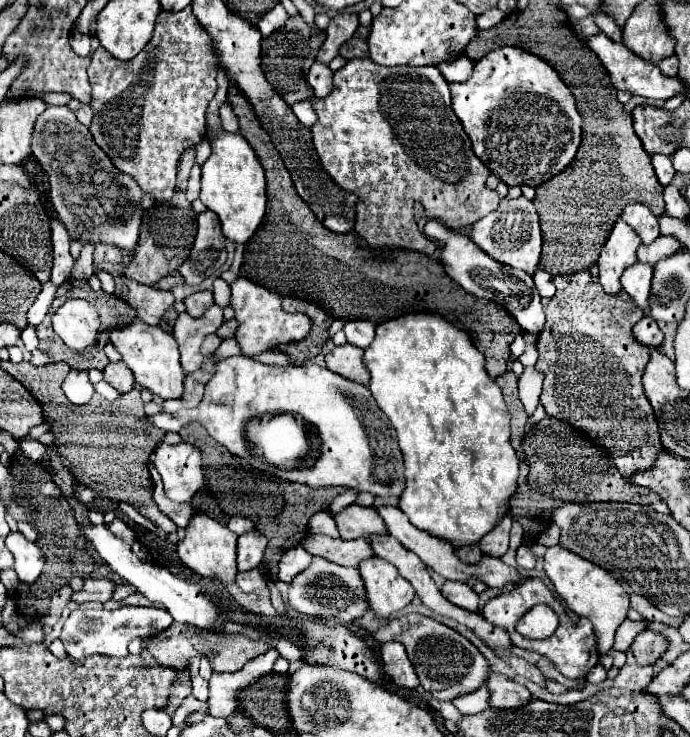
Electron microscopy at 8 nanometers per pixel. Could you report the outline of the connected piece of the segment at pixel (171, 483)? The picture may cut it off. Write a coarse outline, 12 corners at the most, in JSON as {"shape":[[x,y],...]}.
{"shape":[[158,444],[154,466],[170,500],[190,502],[204,484],[200,450]]}

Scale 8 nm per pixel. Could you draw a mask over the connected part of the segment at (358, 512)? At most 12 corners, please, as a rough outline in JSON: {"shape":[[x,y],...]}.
{"shape":[[352,504],[332,514],[340,538],[386,534],[376,508]]}

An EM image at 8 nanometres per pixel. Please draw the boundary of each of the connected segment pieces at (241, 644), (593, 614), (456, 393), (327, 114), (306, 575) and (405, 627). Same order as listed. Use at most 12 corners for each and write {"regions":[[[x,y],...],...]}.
{"regions":[[[174,622],[148,652],[172,668],[166,712],[190,694],[186,670],[208,656],[214,672],[236,672],[272,648],[240,634],[214,636]],[[552,546],[544,570],[566,606],[594,624],[606,654],[628,594],[604,568]],[[442,316],[376,328],[398,508],[452,550],[510,512],[520,458],[486,360]],[[352,58],[314,100],[370,246],[498,208],[436,66]],[[314,556],[288,606],[328,628],[368,612],[358,568]],[[422,614],[372,634],[400,642],[436,700],[486,682],[488,662],[456,630]]]}

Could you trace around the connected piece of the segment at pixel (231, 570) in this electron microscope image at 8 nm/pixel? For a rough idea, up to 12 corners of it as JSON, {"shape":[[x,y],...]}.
{"shape":[[194,514],[180,560],[204,578],[236,580],[236,534]]}

